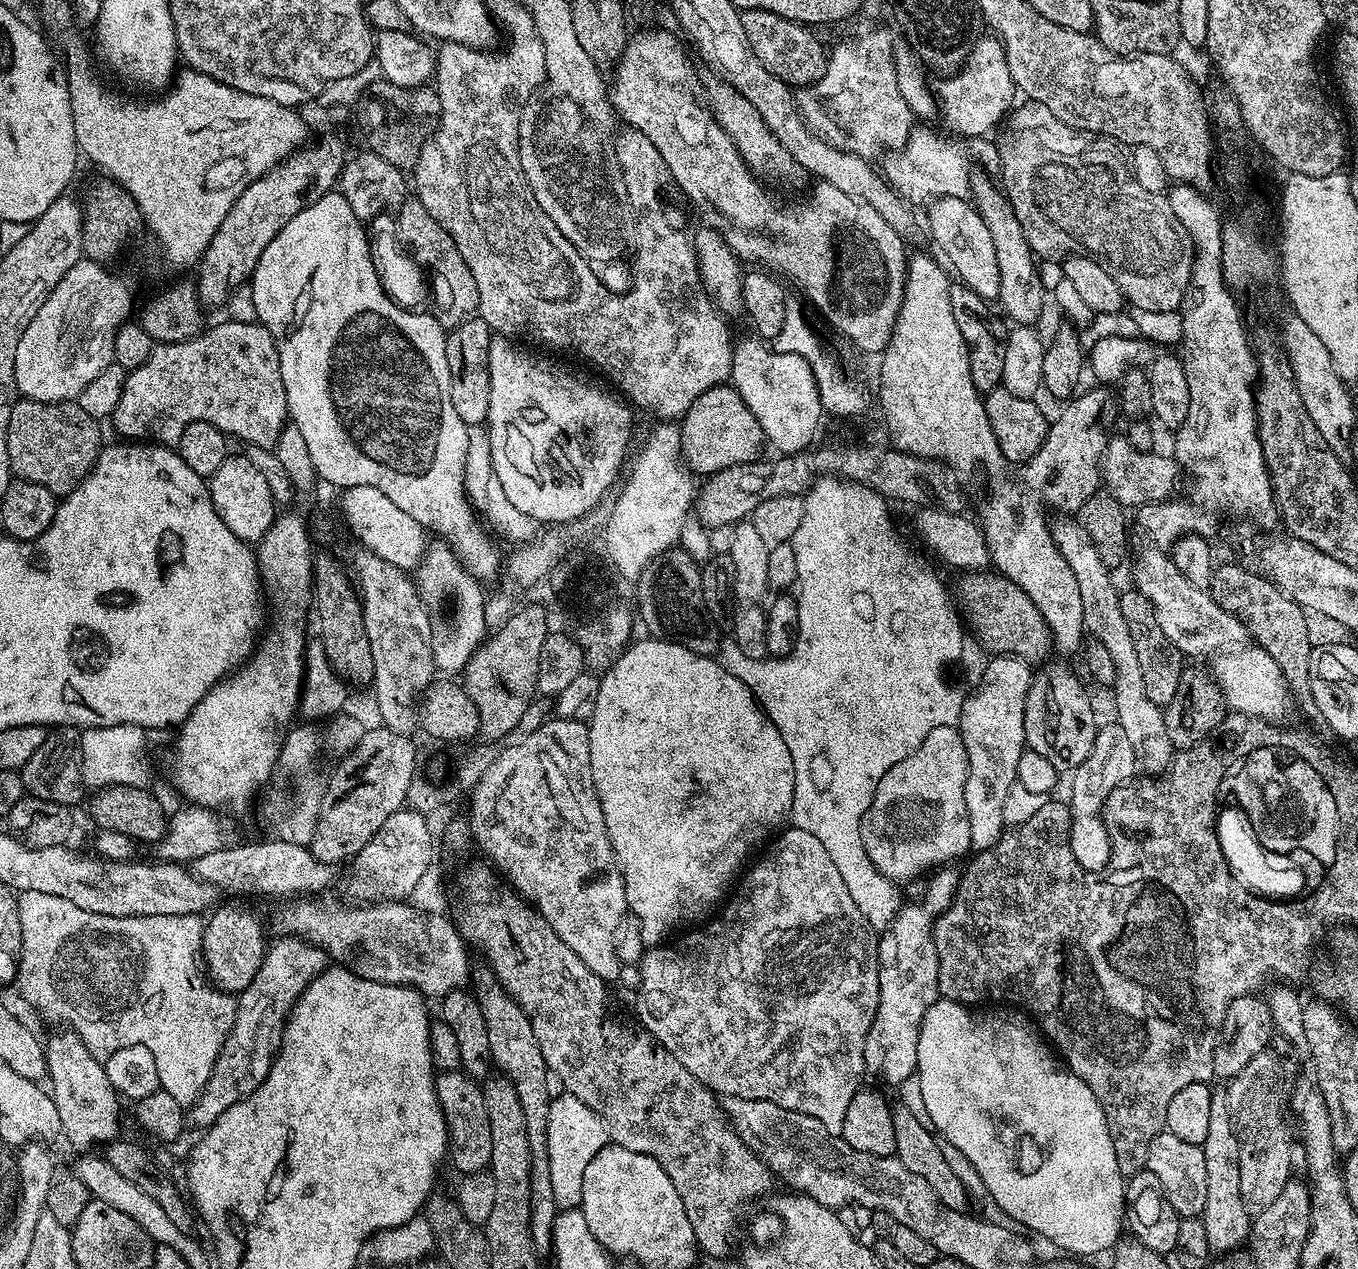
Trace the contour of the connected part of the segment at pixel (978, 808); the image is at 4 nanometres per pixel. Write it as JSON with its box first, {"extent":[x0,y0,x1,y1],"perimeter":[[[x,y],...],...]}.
{"extent":[958,656,1034,850],"perimeter":[[[992,656],[989,661],[976,689],[965,695],[958,725],[968,759],[966,818],[970,818],[970,838],[976,850],[997,844],[1006,828],[1002,806],[1010,786],[1017,784],[1018,758],[1026,750],[1024,711],[1034,675],[1033,665],[1013,656]]]}

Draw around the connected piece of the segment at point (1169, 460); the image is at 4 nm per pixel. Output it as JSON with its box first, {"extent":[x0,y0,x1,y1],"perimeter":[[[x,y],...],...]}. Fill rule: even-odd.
{"extent":[1102,435,1182,510],"perimeter":[[[1113,435],[1108,442],[1102,465],[1103,487],[1118,503],[1135,510],[1142,504],[1158,503],[1169,499],[1176,488],[1176,479],[1181,479],[1182,469],[1171,455],[1159,456],[1156,450],[1139,452],[1127,435]]]}

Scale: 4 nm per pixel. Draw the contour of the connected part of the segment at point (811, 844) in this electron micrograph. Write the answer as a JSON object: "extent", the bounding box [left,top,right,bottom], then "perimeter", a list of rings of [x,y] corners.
{"extent":[636,826,880,1138],"perimeter":[[[788,826],[767,845],[767,848],[768,853],[743,873],[730,899],[711,921],[712,932],[692,932],[677,944],[665,942],[645,951],[648,953],[640,960],[640,993],[636,996],[636,1012],[640,1015],[639,1023],[643,1031],[653,1037],[657,1044],[661,1044],[667,1052],[674,1054],[674,1058],[678,1058],[678,1062],[682,1062],[682,1066],[686,1066],[686,1070],[694,1074],[694,1078],[701,1080],[714,1093],[724,1098],[737,1096],[743,1100],[774,1102],[786,1110],[794,1110],[798,1114],[806,1114],[822,1122],[822,1126],[831,1136],[840,1138],[842,1122],[846,1122],[846,1109],[850,1107],[850,1098],[854,1098],[854,1094],[860,1091],[860,1079],[866,1076],[866,1034],[874,1022],[880,997],[878,940],[866,918],[862,918],[862,910],[854,906],[854,898],[850,898],[850,890],[846,890],[846,882],[842,882],[842,874],[838,874],[834,862],[830,862],[826,849],[823,848],[822,842],[818,842],[818,838],[814,838],[814,834],[806,834],[806,830]]]}

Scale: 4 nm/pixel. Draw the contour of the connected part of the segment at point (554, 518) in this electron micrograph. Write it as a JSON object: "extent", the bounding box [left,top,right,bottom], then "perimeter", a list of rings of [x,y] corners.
{"extent":[486,338,633,526],"perimeter":[[[496,338],[490,346],[490,414],[486,427],[490,438],[492,474],[498,478],[498,482],[502,482],[502,490],[506,490],[506,498],[510,498],[510,503],[516,509],[522,510],[522,514],[530,514],[530,518],[534,518],[544,526],[559,526],[580,519],[605,499],[607,492],[604,491],[615,482],[616,475],[619,474],[620,467],[624,464],[628,443],[632,440],[633,409],[623,399],[615,400],[610,393],[603,392],[602,389],[595,388],[594,385],[587,384],[586,381],[579,380],[576,376],[571,376],[566,369],[559,368],[558,365],[551,364],[550,361],[543,360],[542,357],[535,356],[534,353],[527,352],[526,349],[519,348],[516,344],[519,343],[508,338]]]}

